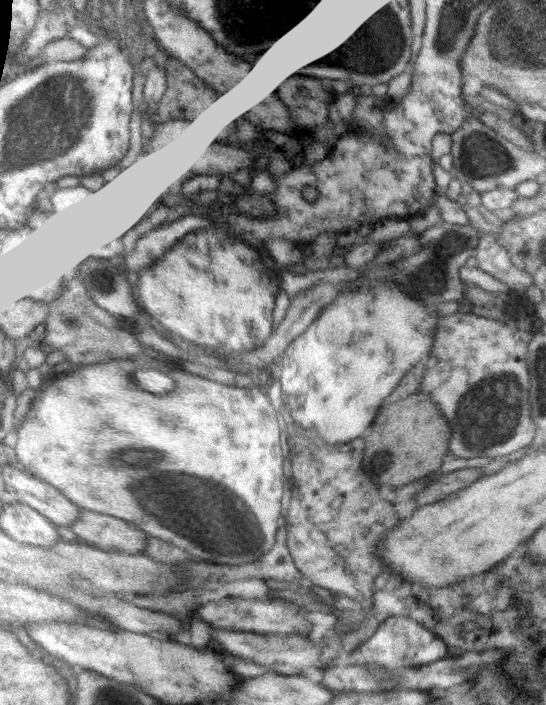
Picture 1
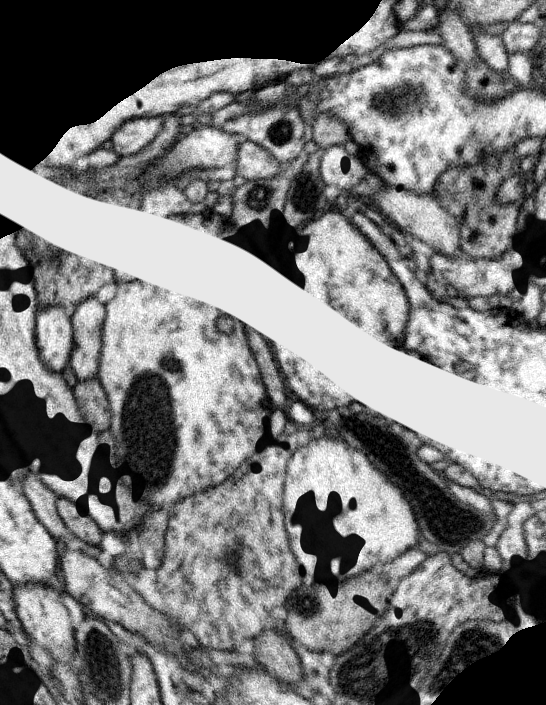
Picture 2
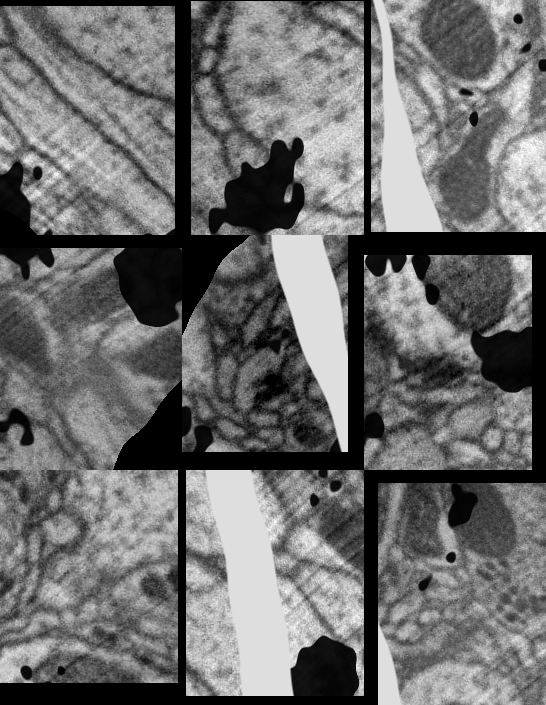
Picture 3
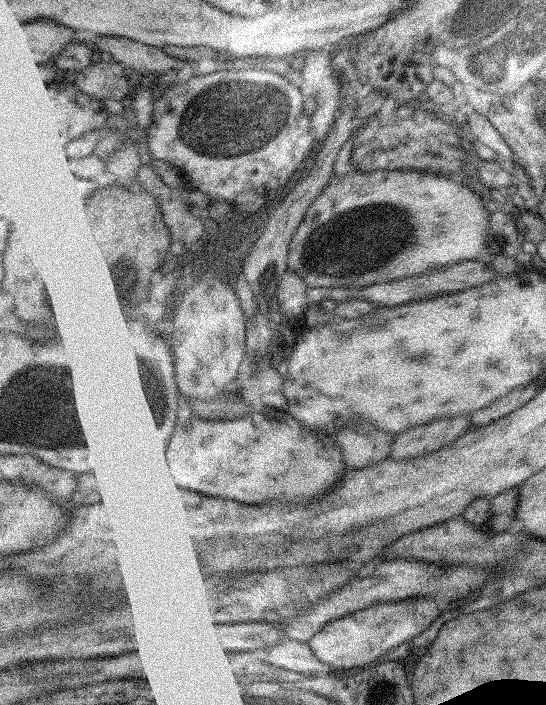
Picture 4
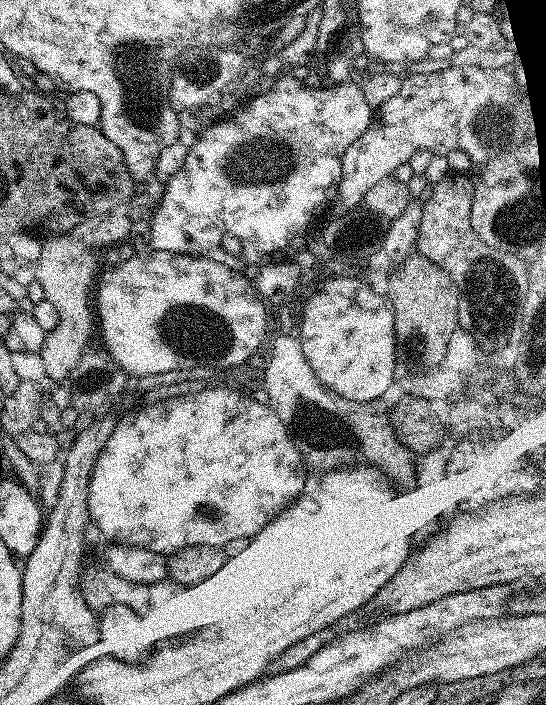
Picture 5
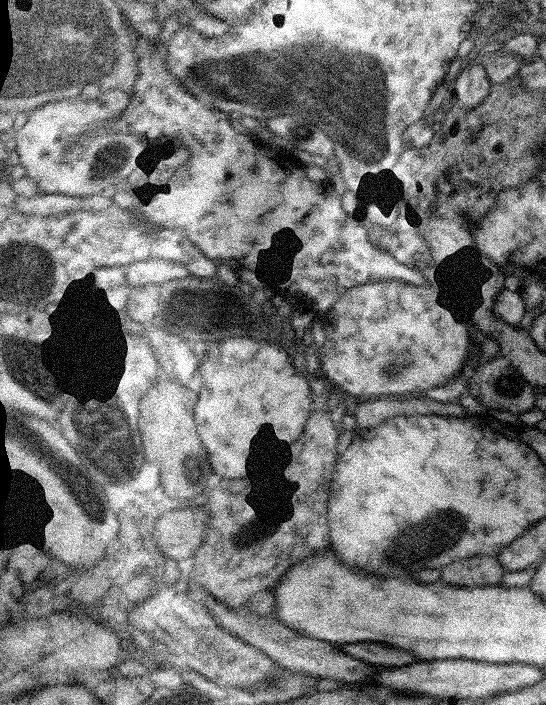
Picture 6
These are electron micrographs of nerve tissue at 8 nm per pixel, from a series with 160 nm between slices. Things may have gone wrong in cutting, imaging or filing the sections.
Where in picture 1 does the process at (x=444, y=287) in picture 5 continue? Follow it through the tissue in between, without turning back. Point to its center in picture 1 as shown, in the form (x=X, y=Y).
(x=406, y=444)

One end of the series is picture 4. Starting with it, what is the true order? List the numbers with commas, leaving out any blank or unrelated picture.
4, 3, 5, 6, 2, 1

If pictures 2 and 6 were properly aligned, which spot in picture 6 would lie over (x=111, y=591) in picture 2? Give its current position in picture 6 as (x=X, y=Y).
(x=252, y=665)

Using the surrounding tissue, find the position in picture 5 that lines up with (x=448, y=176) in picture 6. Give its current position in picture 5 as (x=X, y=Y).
(x=62, y=167)

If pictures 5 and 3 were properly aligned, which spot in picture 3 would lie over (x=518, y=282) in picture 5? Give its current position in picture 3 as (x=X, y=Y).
(x=124, y=317)

